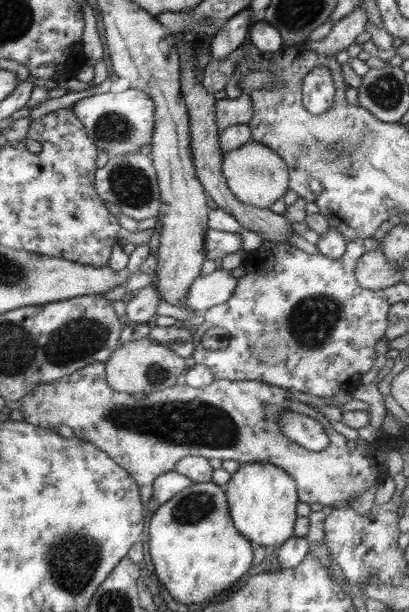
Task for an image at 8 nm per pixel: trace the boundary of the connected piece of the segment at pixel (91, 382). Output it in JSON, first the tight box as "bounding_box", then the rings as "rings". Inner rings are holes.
{"bounding_box":[19,362,389,506],"rings":[[[94,362],[71,376],[33,390],[19,402],[25,421],[53,430],[59,425],[67,425],[79,439],[91,442],[110,455],[134,476],[144,504],[154,493],[153,479],[173,471],[179,460],[191,455],[207,460],[233,460],[240,464],[276,465],[295,480],[299,501],[323,506],[352,502],[369,487],[386,479],[387,459],[381,453],[389,452],[389,443],[384,438],[386,432],[383,432],[382,439],[351,449],[345,436],[339,434],[319,410],[307,403],[285,398],[290,396],[289,390],[266,382],[226,380],[213,381],[202,389],[176,384],[149,394],[123,393],[115,391],[106,381],[105,365]],[[284,411],[296,411],[316,419],[328,435],[329,447],[313,452],[291,441],[278,424]]]}

